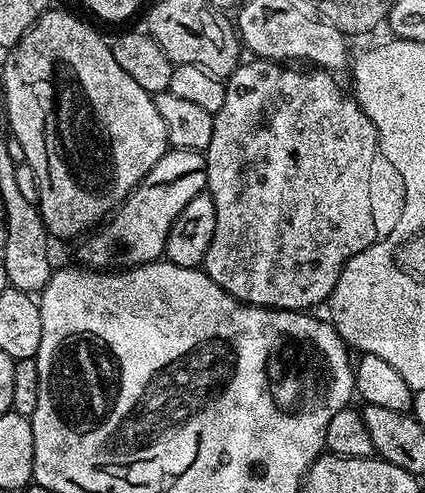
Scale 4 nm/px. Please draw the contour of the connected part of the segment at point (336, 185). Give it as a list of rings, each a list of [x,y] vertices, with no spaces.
[[[251,58],[240,63],[232,76],[226,77],[225,102],[221,110],[213,113],[213,138],[209,138],[206,150],[207,186],[206,195],[213,198],[213,210],[217,210],[217,226],[213,234],[213,242],[209,242],[209,250],[201,265],[221,290],[225,290],[234,300],[241,304],[254,304],[256,308],[287,308],[290,312],[315,310],[318,304],[326,305],[333,294],[333,286],[337,286],[337,278],[349,262],[361,250],[365,250],[374,242],[377,221],[371,209],[371,171],[377,168],[379,151],[379,135],[371,119],[354,95],[343,93],[332,73],[322,70],[304,70],[299,66],[288,66],[283,62]]]

